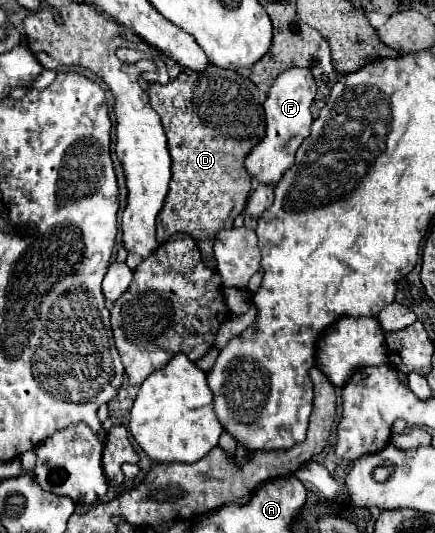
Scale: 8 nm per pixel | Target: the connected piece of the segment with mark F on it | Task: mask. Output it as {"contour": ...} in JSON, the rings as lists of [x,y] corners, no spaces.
{"contour":[[[289,68],[275,78],[263,104],[267,122],[265,136],[245,158],[245,172],[251,176],[251,180],[263,186],[277,186],[283,180],[285,172],[295,164],[297,148],[311,134],[311,104],[315,100],[315,94],[317,84],[307,68]]]}

